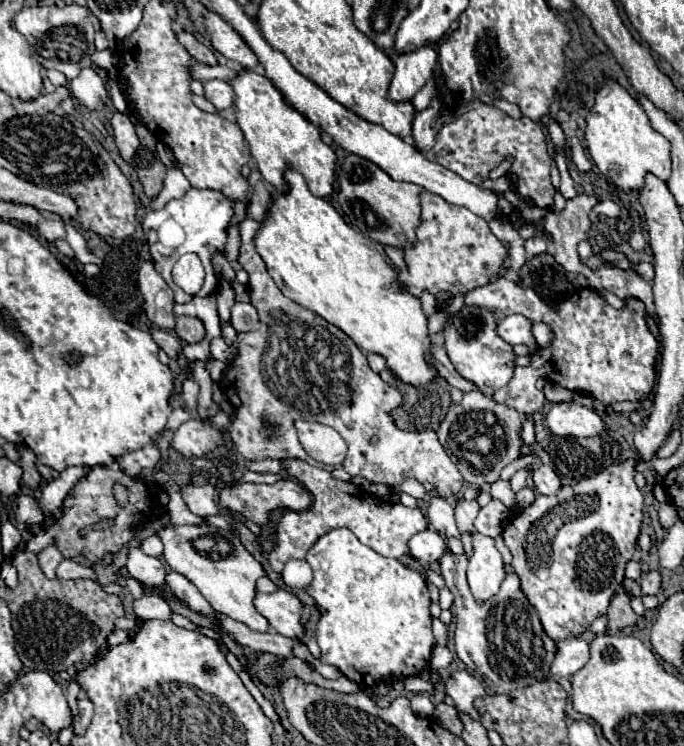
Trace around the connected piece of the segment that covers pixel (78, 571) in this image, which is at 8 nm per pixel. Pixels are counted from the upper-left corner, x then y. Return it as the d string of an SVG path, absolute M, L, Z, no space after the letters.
M63 560L59 562L57 566L57 578L65 578L65 580L71 580L71 578L95 578L95 572L91 568L85 568L73 560Z

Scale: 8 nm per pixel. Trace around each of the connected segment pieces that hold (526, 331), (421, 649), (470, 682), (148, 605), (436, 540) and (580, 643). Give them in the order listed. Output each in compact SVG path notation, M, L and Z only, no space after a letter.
M513 314L513 316L507 316L503 320L497 322L497 334L511 346L515 344L525 344L529 346L531 354L537 352L537 344L531 336L531 320L519 316L519 314Z
M337 528L321 536L307 552L307 564L313 570L313 582L307 592L313 596L317 606L323 608L317 622L315 640L321 648L319 660L341 670L343 676L353 680L361 690L377 686L381 682L405 680L419 676L429 668L435 638L431 632L431 598L425 578L403 566L397 558L385 558L373 548L361 544L357 536L347 528Z
M453 672L451 678L445 682L445 690L447 696L453 698L455 708L463 714L467 714L469 718L481 720L479 710L475 710L475 700L485 698L485 688L483 682L479 682L475 676L471 676L469 672Z
M143 594L139 600L133 602L133 608L135 608L135 614L143 620L149 620L149 618L169 620L169 614L171 614L169 604L155 594Z
M423 530L419 534L415 534L409 542L409 554L423 562L423 564L429 564L429 562L435 562L441 558L443 552L447 552L447 546L445 546L445 540L443 536L439 536L435 530Z
M583 638L559 640L555 650L555 662L551 664L547 678L569 678L581 670L589 660L589 644Z

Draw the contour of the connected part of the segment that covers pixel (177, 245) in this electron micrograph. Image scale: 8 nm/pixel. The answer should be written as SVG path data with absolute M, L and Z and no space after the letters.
M191 188L189 192L185 192L183 198L171 200L171 202L165 204L163 210L149 212L143 218L143 232L145 232L147 244L149 244L151 260L155 264L155 270L159 270L159 274L165 278L169 288L175 292L175 302L177 304L187 304L193 298L193 296L185 294L171 280L171 268L179 260L179 256L183 256L185 252L195 252L201 258L201 262L205 266L205 272L207 272L205 284L197 292L197 296L211 296L215 292L219 280L217 280L217 274L213 272L211 256L217 254L217 252L223 252L225 240L227 240L227 226L229 226L231 216L233 216L233 204L221 192Z

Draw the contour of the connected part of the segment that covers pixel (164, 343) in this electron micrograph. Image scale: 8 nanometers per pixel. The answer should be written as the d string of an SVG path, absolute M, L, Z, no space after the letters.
M153 328L151 330L151 338L155 340L155 344L165 352L165 354L171 354L171 358L177 358L179 356L179 350L181 350L181 344L179 344L179 338L171 332L165 332L165 330L159 330L159 328Z

